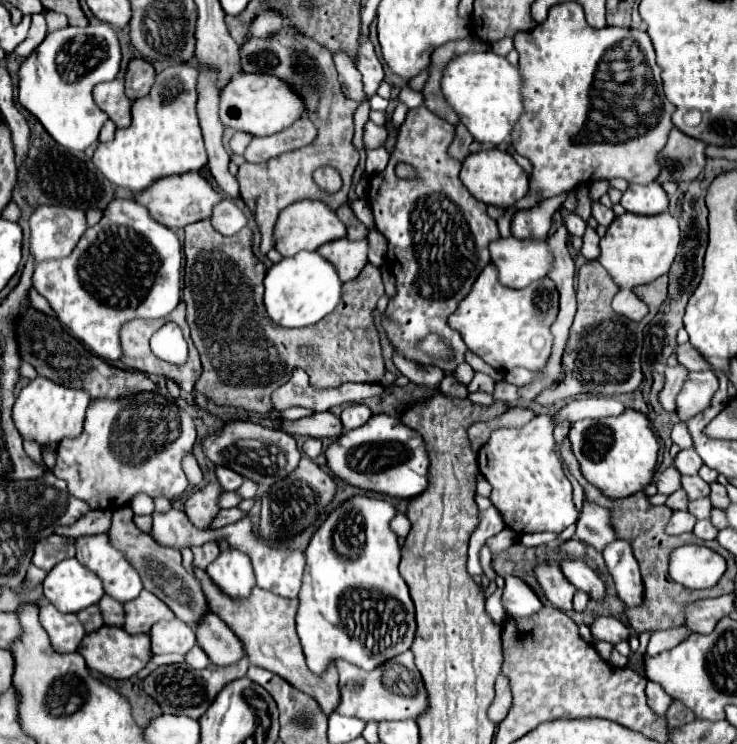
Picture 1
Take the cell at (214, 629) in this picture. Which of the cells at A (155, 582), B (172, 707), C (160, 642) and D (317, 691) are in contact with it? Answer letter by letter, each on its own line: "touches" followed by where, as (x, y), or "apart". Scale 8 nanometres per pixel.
A: touches (199, 619)
B: touches (227, 665)
C: touches (195, 636)
D: touches (230, 629)

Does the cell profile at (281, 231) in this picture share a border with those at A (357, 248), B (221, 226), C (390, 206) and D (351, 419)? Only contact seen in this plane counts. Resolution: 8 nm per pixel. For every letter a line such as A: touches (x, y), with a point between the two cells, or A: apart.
A: touches (329, 241)
B: apart
C: apart
D: apart

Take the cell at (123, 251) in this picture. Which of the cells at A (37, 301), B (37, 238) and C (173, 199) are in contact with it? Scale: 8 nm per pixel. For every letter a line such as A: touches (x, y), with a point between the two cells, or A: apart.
A: touches (45, 298)
B: touches (69, 253)
C: touches (151, 215)

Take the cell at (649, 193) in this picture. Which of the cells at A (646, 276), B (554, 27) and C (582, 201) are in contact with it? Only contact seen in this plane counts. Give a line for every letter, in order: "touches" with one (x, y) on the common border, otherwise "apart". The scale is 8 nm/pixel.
A: touches (644, 214)
B: touches (642, 183)
C: apart

